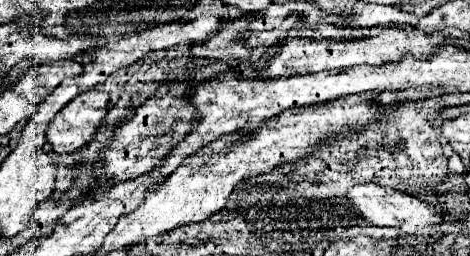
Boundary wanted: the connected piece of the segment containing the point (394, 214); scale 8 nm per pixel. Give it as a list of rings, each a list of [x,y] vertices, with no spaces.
[[[373,183],[351,187],[349,189],[349,199],[351,199],[351,205],[371,225],[377,225],[377,227],[403,227],[409,235],[421,235],[423,233],[421,223],[441,223],[443,221],[443,213],[437,207],[433,207],[429,203],[423,203],[421,199],[417,199],[413,195],[405,195],[405,193],[399,193],[395,189],[379,187],[379,185],[373,185]]]

